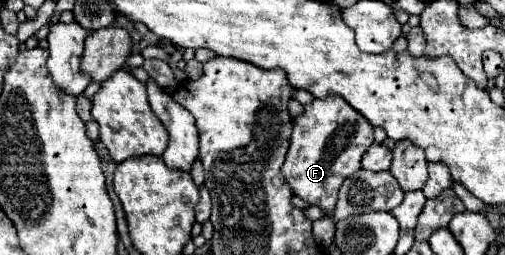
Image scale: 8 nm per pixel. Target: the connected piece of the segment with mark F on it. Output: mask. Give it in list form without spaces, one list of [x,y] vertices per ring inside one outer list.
[[[327,95],[305,105],[305,113],[295,119],[291,145],[281,167],[291,191],[325,211],[325,217],[333,217],[337,205],[337,193],[343,179],[361,169],[361,157],[373,143],[373,125],[357,113],[341,95]]]

